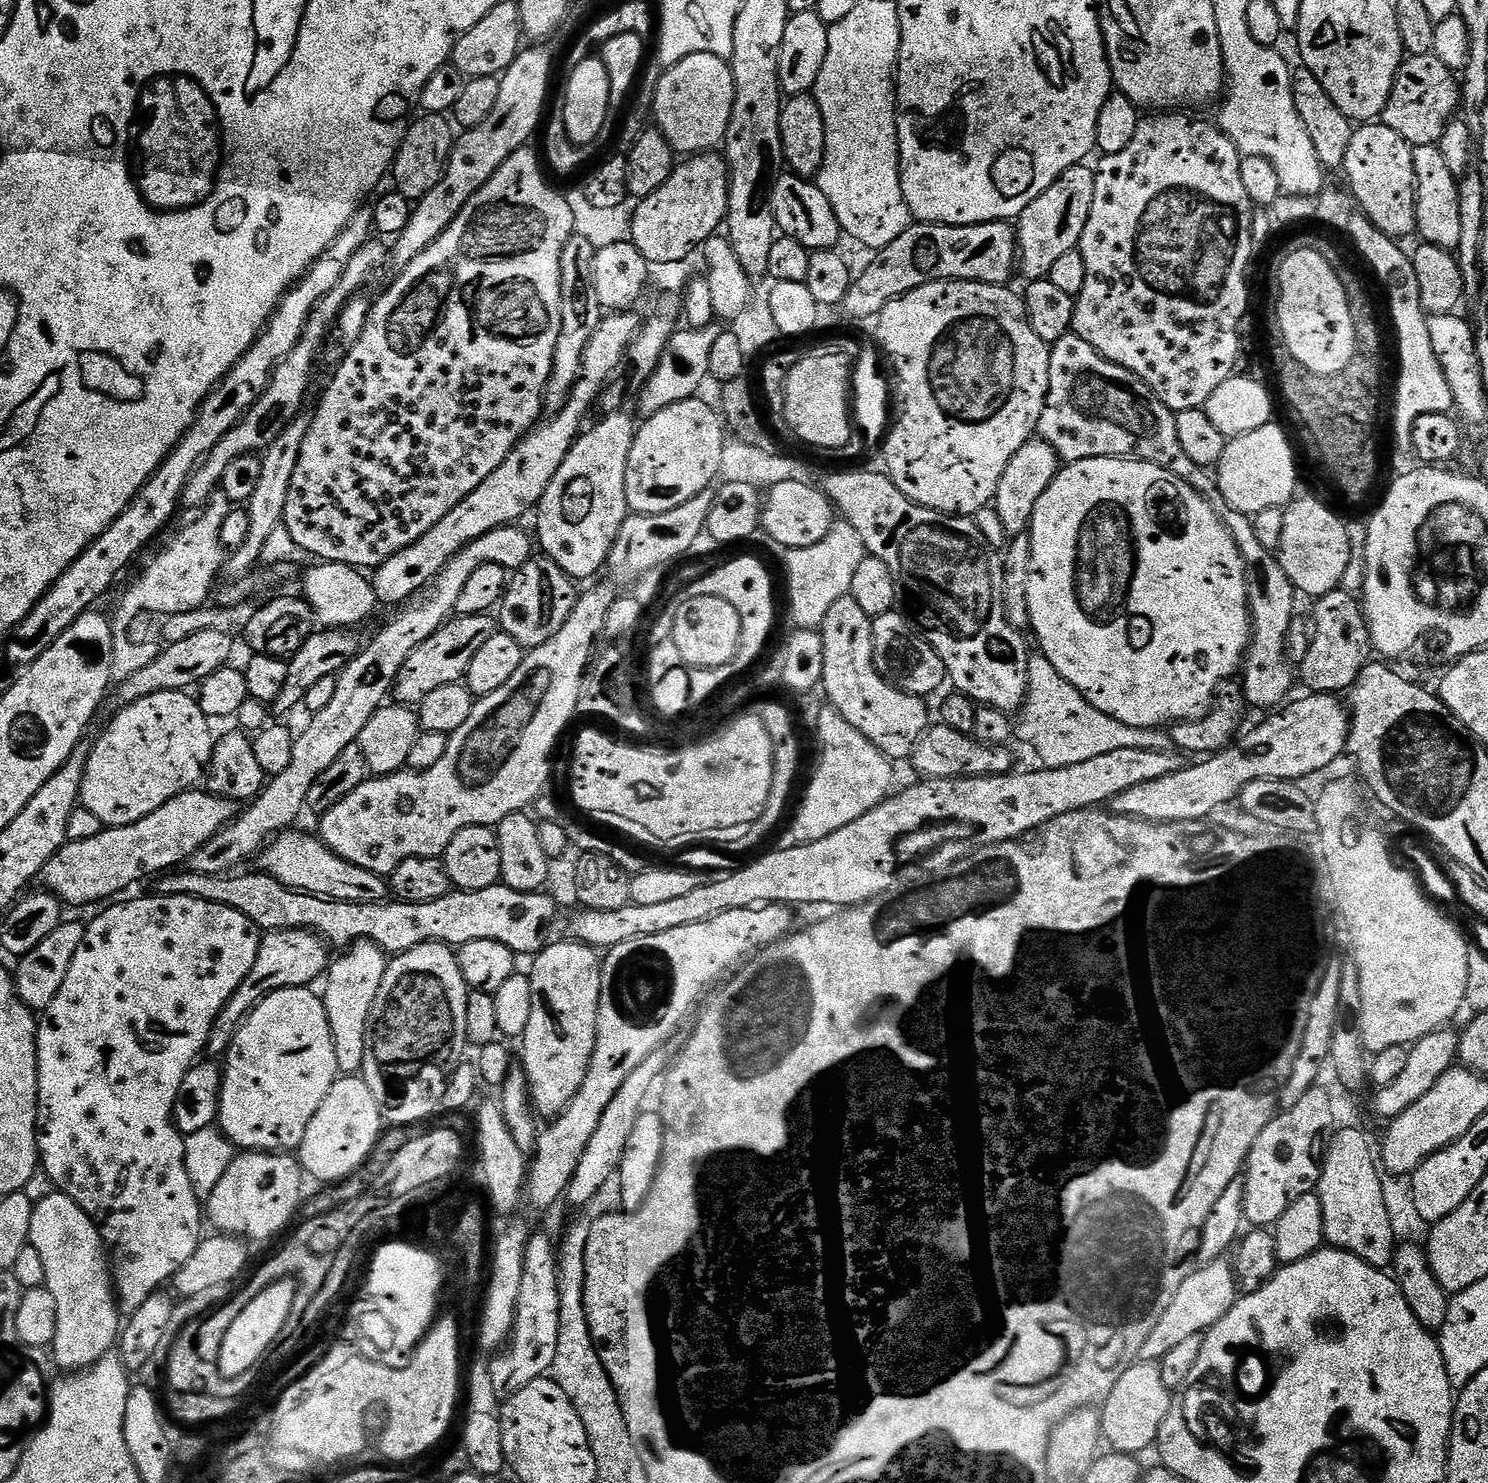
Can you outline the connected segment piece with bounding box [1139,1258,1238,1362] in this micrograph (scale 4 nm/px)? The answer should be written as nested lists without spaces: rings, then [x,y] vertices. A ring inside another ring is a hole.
[[[1221,1258],[1197,1269],[1197,1272],[1189,1271],[1182,1286],[1178,1286],[1178,1294],[1174,1294],[1174,1302],[1166,1306],[1166,1314],[1162,1314],[1150,1338],[1146,1338],[1139,1355],[1141,1361],[1158,1362],[1186,1338],[1193,1334],[1207,1333],[1208,1329],[1213,1328],[1235,1306],[1238,1299],[1238,1280],[1234,1275],[1233,1265],[1227,1259]]]

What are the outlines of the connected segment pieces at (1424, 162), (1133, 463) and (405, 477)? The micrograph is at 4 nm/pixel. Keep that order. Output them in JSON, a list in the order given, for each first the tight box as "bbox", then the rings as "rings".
[{"bbox":[1413,144,1462,250],"rings":[[[1435,144],[1413,148],[1414,178],[1416,179],[1416,232],[1426,244],[1455,250],[1462,235],[1460,224],[1460,186],[1458,178],[1450,170],[1442,150]]]},{"bbox":[1028,458,1250,729],"rings":[[[1086,458],[1082,462],[1074,462],[1061,467],[1060,473],[1054,478],[1054,482],[1050,482],[1050,486],[1046,486],[1046,494],[1042,494],[1042,498],[1038,498],[1038,506],[1034,506],[1030,535],[1032,538],[1032,569],[1030,570],[1030,586],[1028,587],[1028,605],[1030,606],[1030,618],[1032,619],[1031,635],[1036,635],[1036,640],[1040,643],[1039,651],[1052,663],[1054,670],[1058,670],[1058,674],[1062,674],[1062,678],[1066,678],[1066,682],[1073,684],[1086,698],[1086,702],[1090,702],[1090,706],[1102,710],[1102,714],[1106,714],[1118,722],[1126,722],[1126,726],[1159,729],[1173,724],[1180,724],[1183,720],[1201,720],[1206,713],[1211,711],[1220,691],[1220,685],[1231,681],[1233,679],[1231,676],[1235,672],[1237,675],[1241,671],[1248,651],[1250,617],[1248,614],[1248,579],[1246,578],[1244,559],[1230,534],[1230,530],[1220,521],[1218,514],[1210,506],[1210,502],[1206,502],[1206,498],[1201,492],[1195,492],[1185,480],[1170,474],[1170,470],[1162,470],[1162,466],[1154,466],[1148,460],[1137,460],[1135,458]]]},{"bbox":[283,146,576,570],"rings":[[[532,146],[519,148],[510,154],[510,158],[498,166],[490,182],[486,182],[486,186],[482,186],[466,206],[462,206],[458,218],[454,218],[448,229],[399,273],[400,277],[388,292],[371,307],[362,334],[347,349],[348,357],[333,374],[316,413],[311,413],[306,439],[302,442],[302,454],[298,454],[298,466],[290,482],[283,527],[290,530],[290,538],[294,538],[301,553],[309,552],[316,556],[312,558],[329,564],[349,564],[351,568],[361,570],[379,568],[391,556],[418,542],[422,534],[434,530],[434,526],[438,526],[438,522],[442,522],[442,518],[446,518],[462,498],[474,494],[474,490],[478,490],[478,486],[482,486],[482,482],[486,482],[486,478],[490,478],[490,474],[508,460],[517,444],[537,427],[540,411],[543,413],[546,408],[548,383],[554,366],[554,346],[558,346],[558,330],[562,330],[562,250],[574,235],[575,228],[572,227],[576,224],[576,216],[567,198],[548,185],[543,171],[541,157]]]}]

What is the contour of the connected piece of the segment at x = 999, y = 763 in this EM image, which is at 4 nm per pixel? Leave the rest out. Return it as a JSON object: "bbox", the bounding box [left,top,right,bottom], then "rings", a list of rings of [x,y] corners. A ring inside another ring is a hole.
{"bbox":[910,723,1013,780],"rings":[[[937,723],[929,727],[924,737],[916,743],[916,751],[910,757],[921,773],[921,777],[930,780],[965,780],[979,776],[1007,776],[1013,771],[1011,747],[986,746],[978,742],[976,737],[958,734],[958,730],[950,730],[950,726]]]}

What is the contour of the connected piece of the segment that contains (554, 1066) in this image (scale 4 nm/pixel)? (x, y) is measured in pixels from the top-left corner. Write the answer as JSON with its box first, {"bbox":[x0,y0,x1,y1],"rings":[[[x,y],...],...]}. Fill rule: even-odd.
{"bbox":[522,942,602,1118],"rings":[[[567,942],[568,944],[549,943],[547,948],[537,952],[531,961],[532,1005],[530,1023],[522,1037],[524,1061],[522,1067],[528,1076],[530,1100],[541,1117],[555,1118],[568,1109],[568,1104],[578,1094],[590,1066],[590,1058],[596,1049],[596,1023],[600,1009],[602,990],[602,956],[597,949],[588,944]]]}

